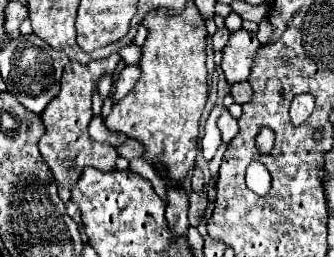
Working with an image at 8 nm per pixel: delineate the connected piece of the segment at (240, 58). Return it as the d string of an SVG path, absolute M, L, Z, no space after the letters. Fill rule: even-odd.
M239 29L237 33L231 33L229 43L223 49L223 61L221 61L221 69L229 81L229 85L237 83L237 81L247 81L253 59L257 55L259 49L259 41L253 33Z

